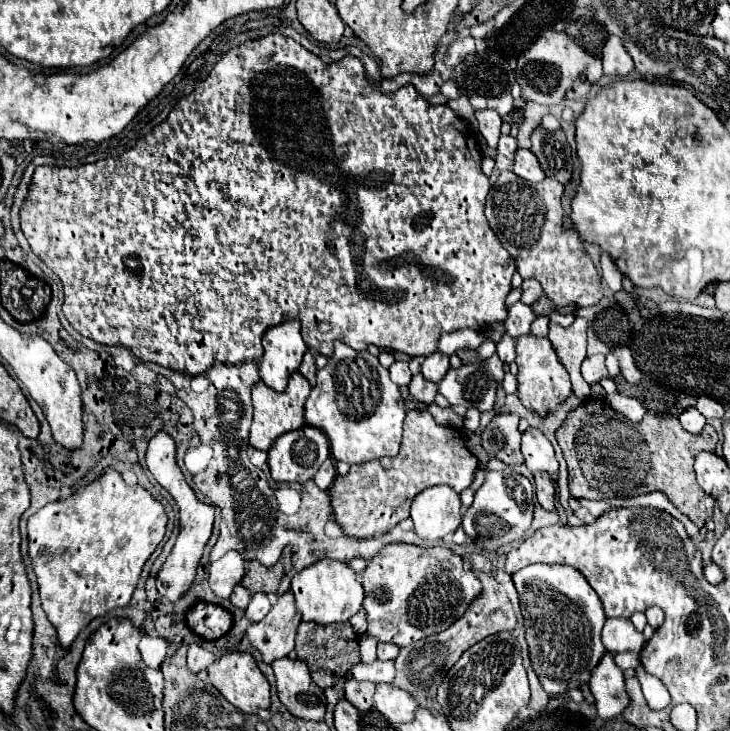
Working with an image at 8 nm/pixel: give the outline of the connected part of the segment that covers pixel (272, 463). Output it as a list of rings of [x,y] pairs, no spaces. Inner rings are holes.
[[[303,425],[297,431],[285,433],[281,435],[269,449],[269,469],[271,469],[271,477],[277,483],[305,483],[309,479],[315,477],[315,471],[321,467],[321,463],[329,457],[329,443],[327,437],[323,437],[323,433],[317,427],[311,425]]]

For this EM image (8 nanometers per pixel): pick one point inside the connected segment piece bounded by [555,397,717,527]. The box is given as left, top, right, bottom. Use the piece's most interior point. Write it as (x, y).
(658, 456)

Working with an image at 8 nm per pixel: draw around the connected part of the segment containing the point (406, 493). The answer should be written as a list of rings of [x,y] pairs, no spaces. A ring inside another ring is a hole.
[[[413,409],[403,423],[399,455],[351,465],[345,477],[337,475],[329,489],[335,521],[353,539],[379,537],[409,517],[411,501],[427,487],[449,485],[461,493],[471,485],[477,465],[477,457],[467,449],[457,429],[437,425],[427,409]]]

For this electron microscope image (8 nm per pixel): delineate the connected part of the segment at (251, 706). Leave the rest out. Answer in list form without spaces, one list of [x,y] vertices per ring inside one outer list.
[[[227,653],[219,661],[215,661],[209,669],[209,679],[211,683],[229,699],[231,705],[235,705],[243,713],[255,713],[257,709],[267,709],[269,707],[269,681],[265,675],[259,671],[255,659],[251,653]]]

